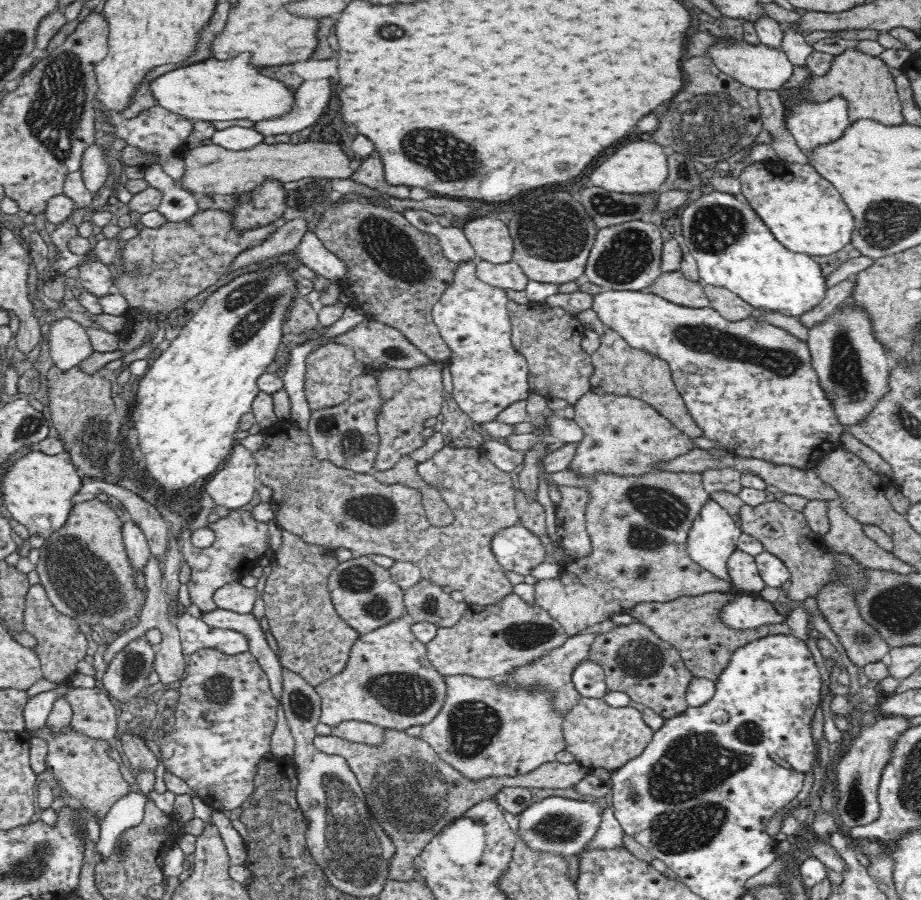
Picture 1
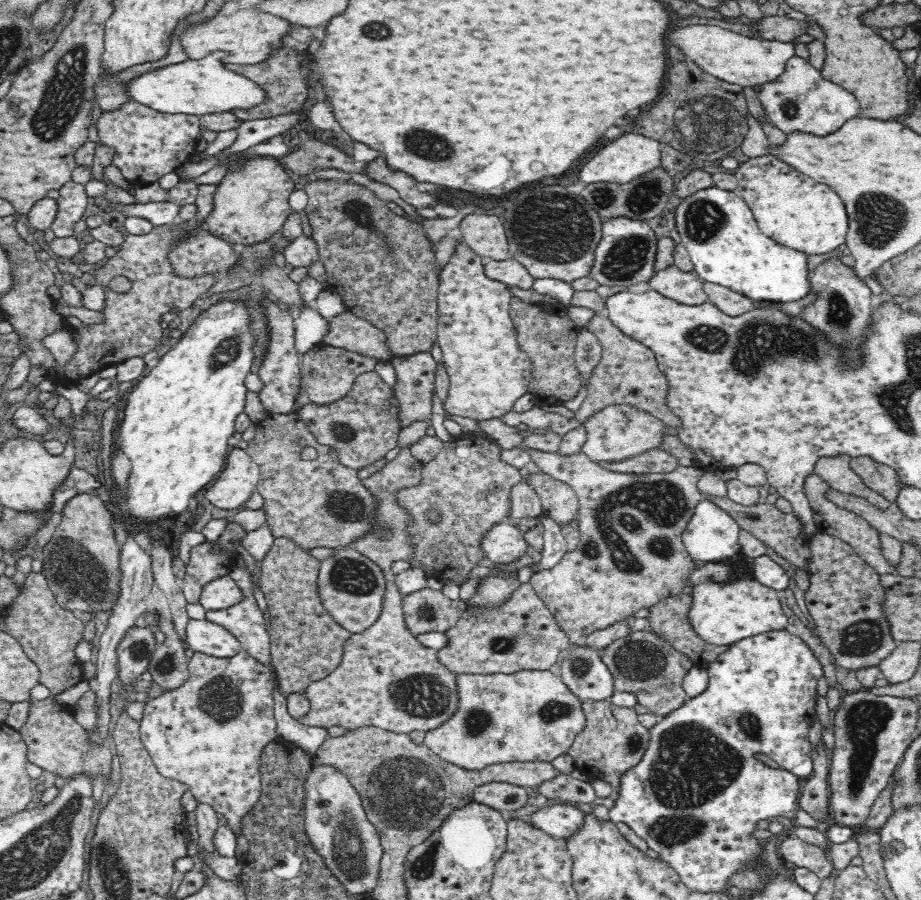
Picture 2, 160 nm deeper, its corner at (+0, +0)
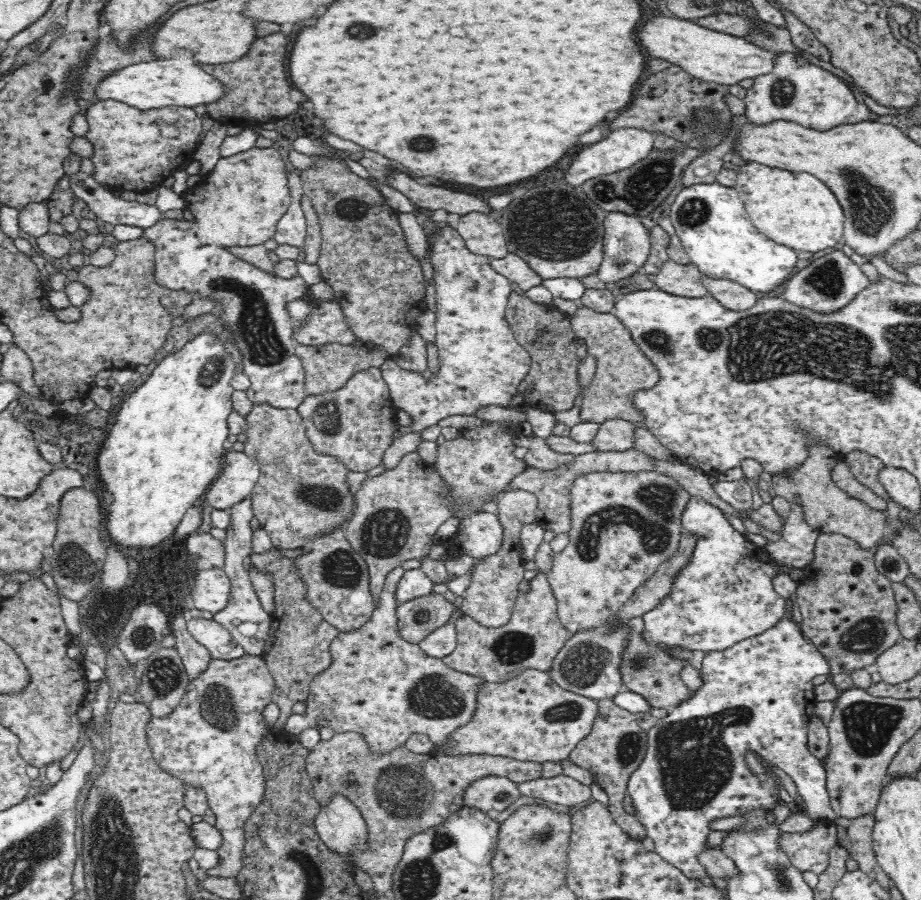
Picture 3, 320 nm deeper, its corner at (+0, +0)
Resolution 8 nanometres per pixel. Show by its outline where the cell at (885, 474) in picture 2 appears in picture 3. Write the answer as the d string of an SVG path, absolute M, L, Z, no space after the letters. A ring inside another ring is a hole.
M860 450L845 455L845 462L854 476L868 488L881 496L886 502L887 528L883 538L872 550L862 548L856 541L837 534L820 533L816 540L812 562L802 570L804 579L797 584L796 600L802 616L801 630L814 646L826 657L830 668L830 677L836 674L854 672L856 669L874 668L874 662L882 652L892 648L901 638L897 625L897 602L892 588L892 581L881 575L876 569L875 552L880 545L891 544L902 532L904 519L902 506L890 500L890 495L878 481L879 471L885 466L878 458Z

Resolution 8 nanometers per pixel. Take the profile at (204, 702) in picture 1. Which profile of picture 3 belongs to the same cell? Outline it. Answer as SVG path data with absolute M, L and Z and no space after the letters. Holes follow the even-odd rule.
M244 653L231 661L210 659L204 674L189 683L180 704L168 716L152 717L148 723L149 745L157 763L185 784L201 788L207 796L208 807L216 818L214 827L222 835L222 844L216 848L220 862L215 868L207 869L208 878L237 878L243 868L244 825L263 800L265 791L263 766L257 759L256 750L262 734L270 729L262 719L262 712L264 706L273 702L274 686L274 679L261 655Z

